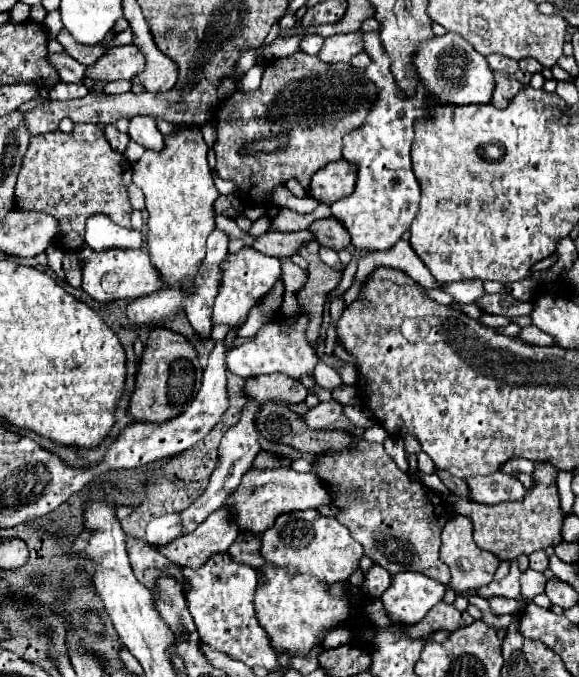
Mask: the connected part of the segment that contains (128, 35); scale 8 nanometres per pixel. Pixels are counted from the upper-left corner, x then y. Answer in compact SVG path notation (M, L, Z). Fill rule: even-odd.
M130 28L115 35L112 41L105 45L105 51L112 49L112 47L118 47L122 45L131 44L133 41L133 35Z

